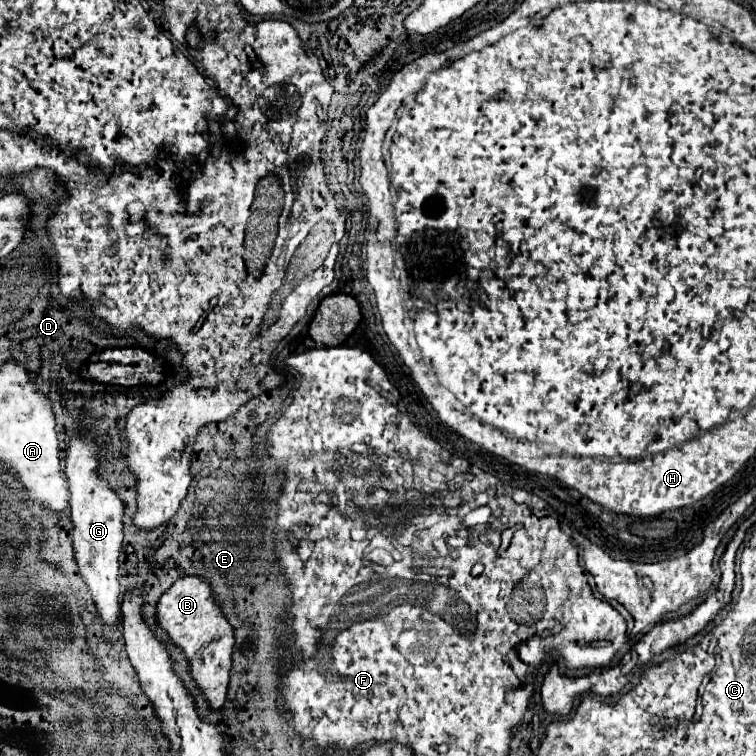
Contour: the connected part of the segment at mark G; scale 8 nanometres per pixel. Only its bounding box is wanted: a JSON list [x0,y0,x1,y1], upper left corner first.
[66,435,124,631]

